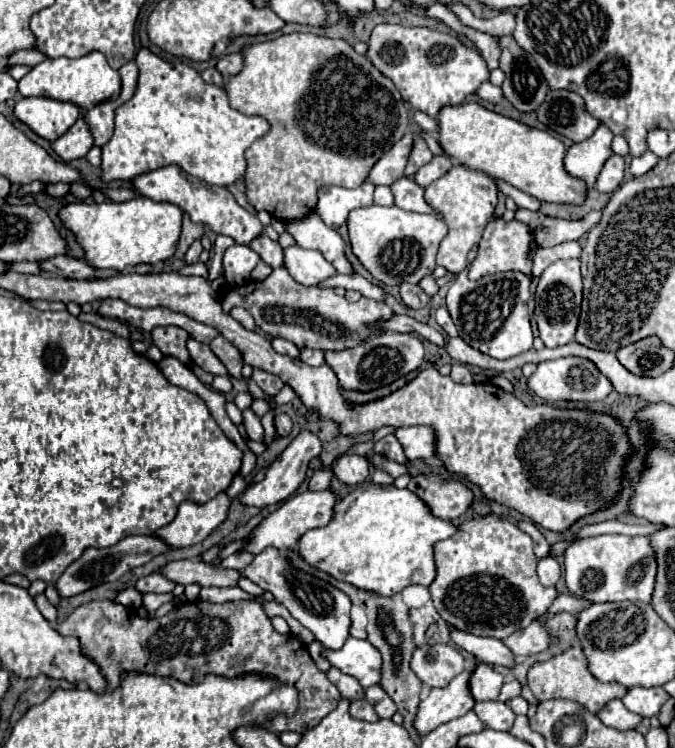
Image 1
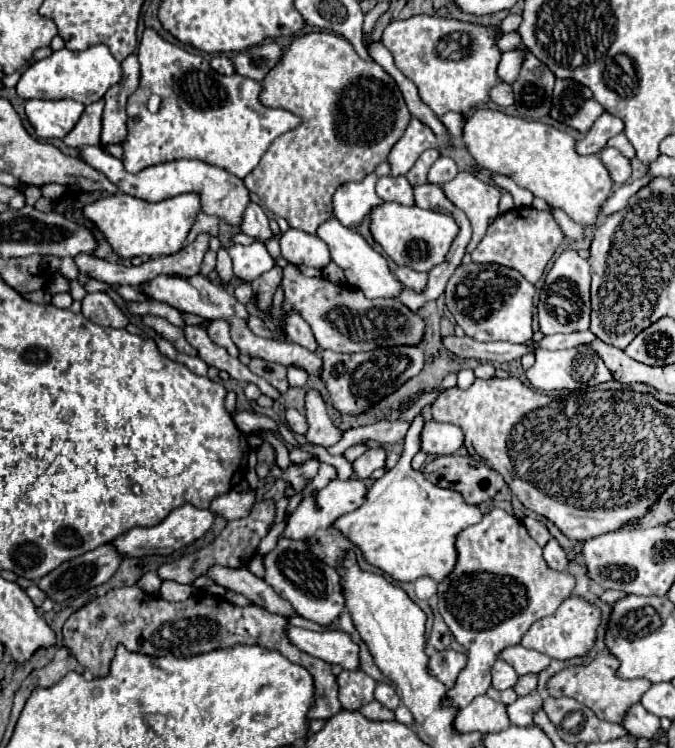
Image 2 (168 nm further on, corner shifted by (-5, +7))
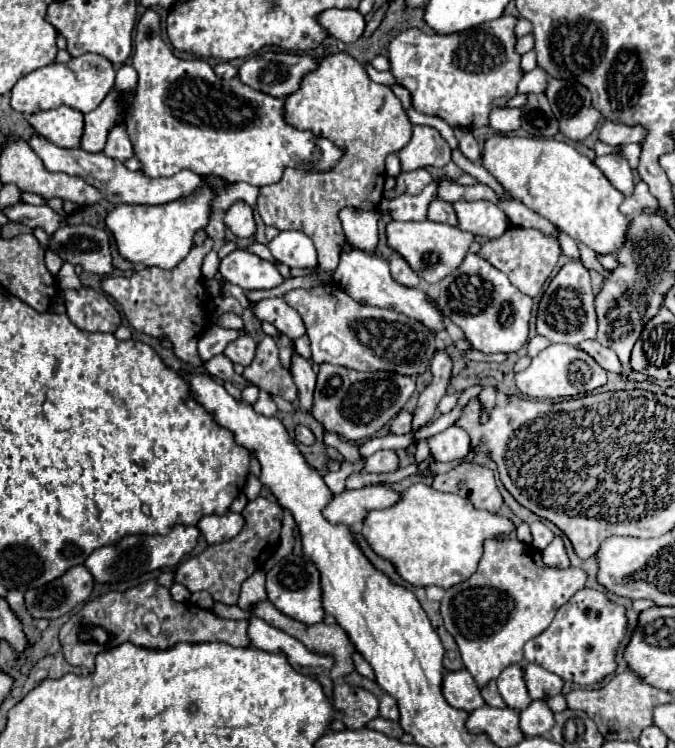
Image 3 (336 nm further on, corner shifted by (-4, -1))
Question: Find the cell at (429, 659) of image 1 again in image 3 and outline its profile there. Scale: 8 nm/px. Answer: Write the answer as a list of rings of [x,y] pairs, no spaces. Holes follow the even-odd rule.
[[[468,670],[448,672],[442,684],[444,698],[450,706],[466,712],[474,712],[476,708],[484,706],[484,698],[480,696],[480,688],[476,686],[472,674]]]

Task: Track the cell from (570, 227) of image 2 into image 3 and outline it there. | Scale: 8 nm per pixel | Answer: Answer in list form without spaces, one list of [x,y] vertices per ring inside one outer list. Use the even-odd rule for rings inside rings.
[[[578,244],[578,248],[580,248],[580,256],[582,256],[582,264],[588,268],[588,270],[594,270],[594,272],[598,272],[598,274],[602,274],[602,278],[608,278],[612,272],[610,270],[606,270],[606,268],[602,268],[602,264],[596,260],[596,252],[592,252],[588,246],[584,246],[584,244]]]

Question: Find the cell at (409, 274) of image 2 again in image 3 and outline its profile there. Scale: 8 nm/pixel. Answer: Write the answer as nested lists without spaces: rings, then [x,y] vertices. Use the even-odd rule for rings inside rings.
[[[392,252],[390,256],[390,272],[392,272],[392,278],[404,286],[410,286],[410,288],[416,288],[420,278],[416,276],[416,272],[412,272],[410,264],[398,254],[398,252]]]

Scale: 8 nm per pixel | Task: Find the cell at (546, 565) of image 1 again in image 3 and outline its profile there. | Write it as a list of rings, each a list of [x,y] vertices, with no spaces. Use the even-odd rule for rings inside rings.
[[[556,536],[548,544],[548,548],[542,550],[542,558],[544,558],[544,564],[552,566],[552,568],[568,568],[570,566],[570,560],[568,560],[568,554],[566,554],[566,548],[564,548],[564,542],[560,536]]]

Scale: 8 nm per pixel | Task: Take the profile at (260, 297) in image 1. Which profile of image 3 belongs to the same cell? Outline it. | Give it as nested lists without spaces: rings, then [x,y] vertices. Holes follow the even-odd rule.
[[[334,284],[310,290],[298,288],[286,294],[286,302],[298,310],[312,342],[312,362],[334,364],[358,372],[396,372],[402,376],[420,376],[428,370],[436,352],[434,334],[400,312],[360,304]]]

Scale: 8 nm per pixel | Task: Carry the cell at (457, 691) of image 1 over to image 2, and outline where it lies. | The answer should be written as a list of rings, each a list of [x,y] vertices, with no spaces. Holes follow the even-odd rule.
[[[493,508],[483,516],[479,524],[473,524],[465,528],[461,534],[457,534],[455,548],[457,548],[457,564],[453,572],[439,582],[437,596],[439,596],[439,612],[445,624],[449,626],[457,642],[467,648],[467,666],[457,676],[455,686],[447,690],[443,704],[453,708],[465,708],[475,696],[487,694],[491,686],[491,666],[497,660],[497,654],[507,646],[519,644],[521,636],[533,622],[553,614],[559,608],[559,604],[571,594],[575,578],[571,574],[547,568],[541,556],[541,546],[527,534],[523,522],[501,508]]]

